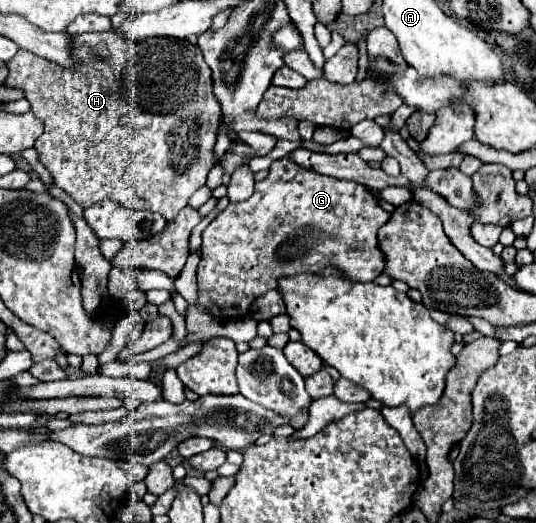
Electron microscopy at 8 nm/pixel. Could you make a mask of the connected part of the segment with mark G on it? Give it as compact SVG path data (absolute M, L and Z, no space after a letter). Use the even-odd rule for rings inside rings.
M285 155L269 167L269 175L255 183L255 193L241 203L229 203L225 211L217 215L215 221L203 231L201 263L197 267L199 301L197 305L207 309L215 321L247 315L251 311L251 301L261 293L277 287L277 281L285 275L297 275L299 271L317 271L319 267L335 265L353 281L373 281L385 269L385 253L379 249L377 231L389 221L389 213L379 205L375 195L355 183L345 179L333 179L319 175L315 171L295 165L295 161ZM215 297L227 297L227 307L215 303Z

